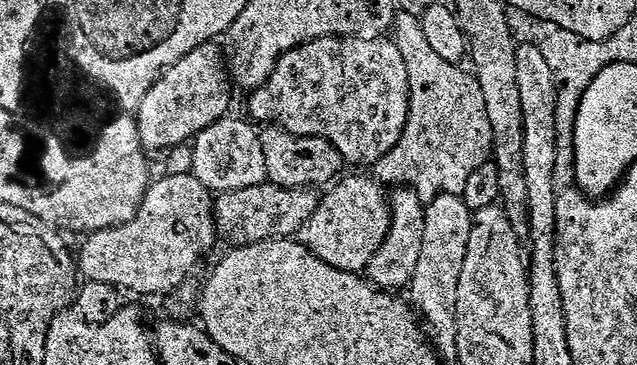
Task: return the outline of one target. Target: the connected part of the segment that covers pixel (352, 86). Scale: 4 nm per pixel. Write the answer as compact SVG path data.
M325 34L319 36L317 40L310 40L306 44L299 47L291 48L288 52L281 56L276 63L276 68L269 74L268 80L259 88L255 89L256 96L256 112L254 116L257 121L268 120L279 122L283 127L301 134L315 134L317 136L325 136L342 155L345 161L352 162L357 160L360 164L375 165L377 160L382 159L390 150L394 150L394 146L402 138L404 127L408 121L408 107L410 106L410 82L406 74L406 62L402 62L402 50L398 50L395 39L384 36L372 36L367 40L364 36L332 36L333 34Z

